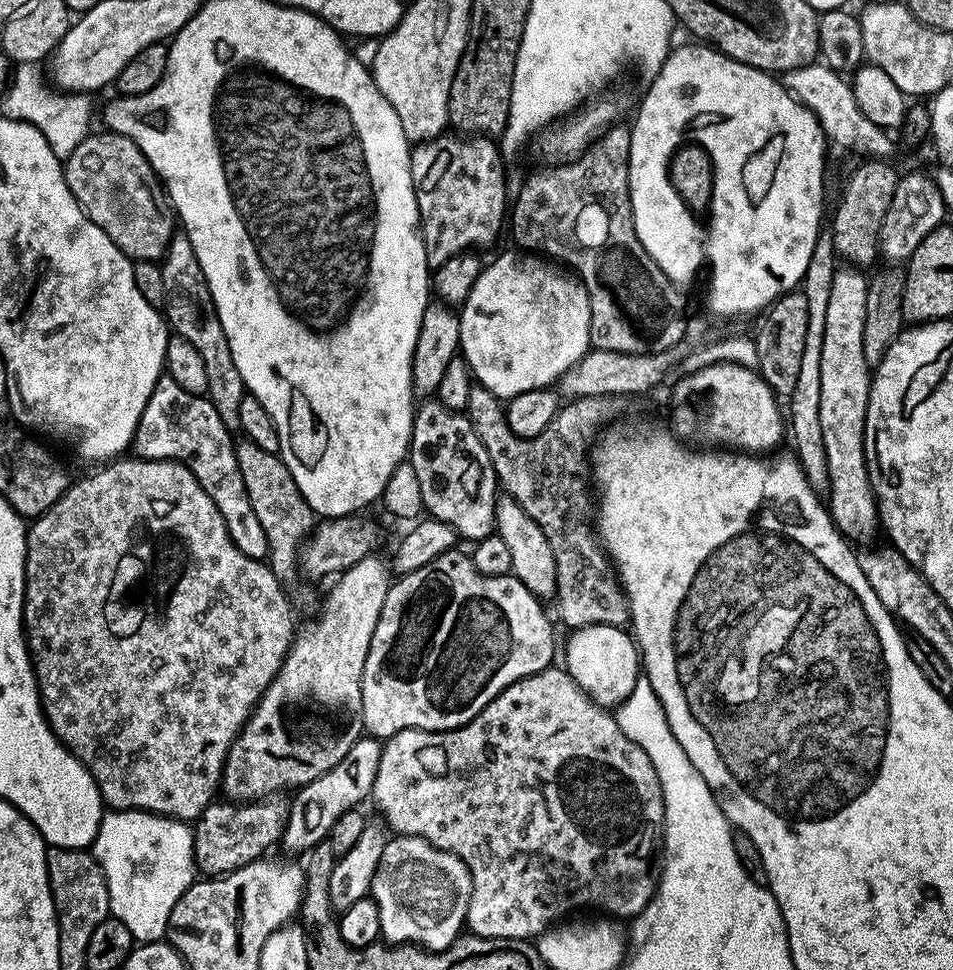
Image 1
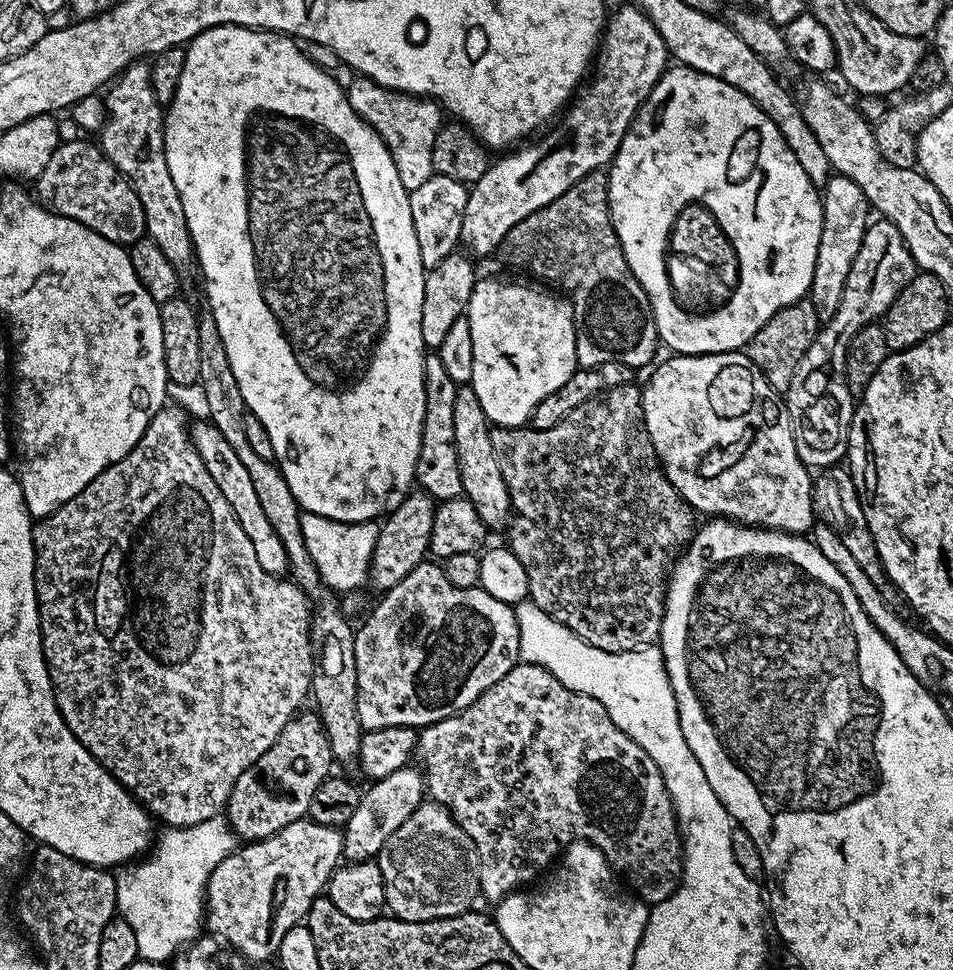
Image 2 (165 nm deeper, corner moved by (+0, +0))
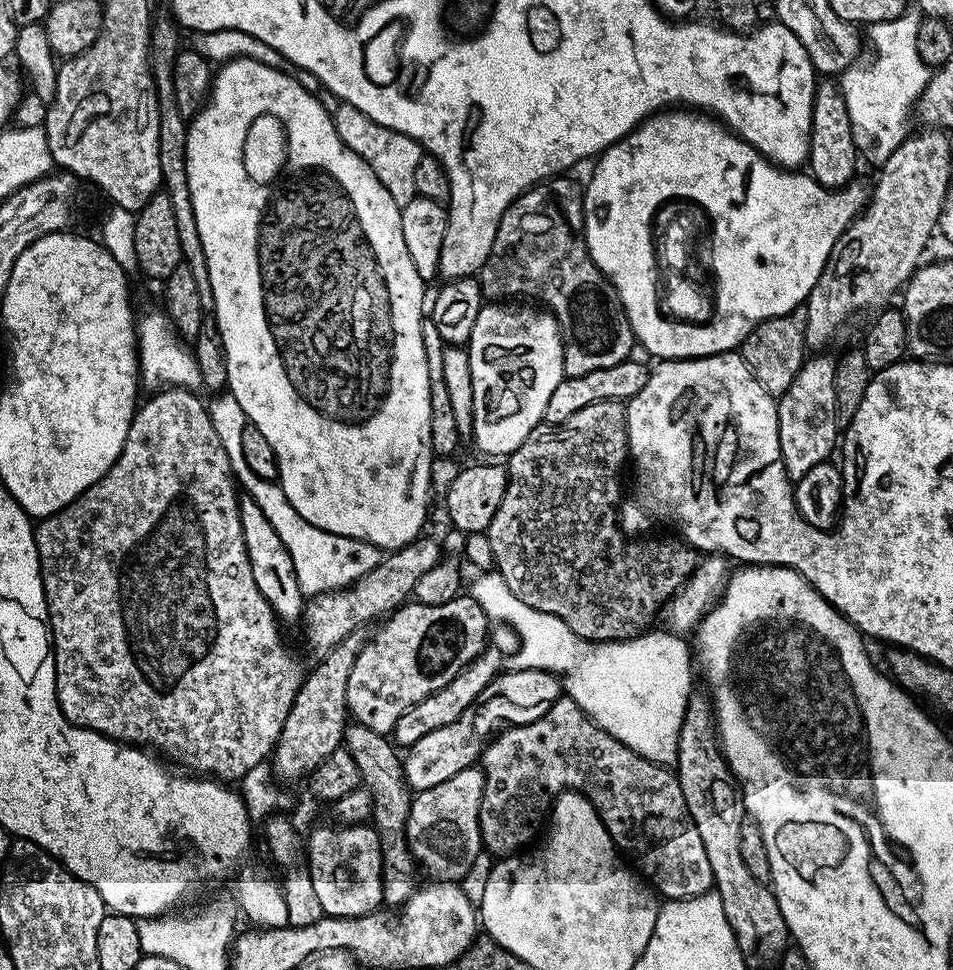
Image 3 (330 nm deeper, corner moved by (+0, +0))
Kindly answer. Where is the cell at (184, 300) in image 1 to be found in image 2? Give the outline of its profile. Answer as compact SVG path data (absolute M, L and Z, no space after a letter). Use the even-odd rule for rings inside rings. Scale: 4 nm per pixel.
M129 64L107 85L107 92L108 96L103 97L106 115L98 133L100 149L108 161L132 183L134 194L138 194L138 202L142 202L144 211L147 239L153 240L158 250L166 254L177 275L187 278L194 272L194 249L186 222L186 210L182 210L182 198L178 198L178 186L174 186L174 178L170 178L170 166L166 166L165 109L158 98L154 98L148 64Z

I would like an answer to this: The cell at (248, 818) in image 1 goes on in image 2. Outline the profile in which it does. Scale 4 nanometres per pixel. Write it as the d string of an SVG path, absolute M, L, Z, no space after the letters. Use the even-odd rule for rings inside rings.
M312 710L297 713L262 758L238 774L226 805L229 826L241 836L241 841L255 842L278 834L290 822L305 819L314 790L328 779L333 768L332 751L320 717Z

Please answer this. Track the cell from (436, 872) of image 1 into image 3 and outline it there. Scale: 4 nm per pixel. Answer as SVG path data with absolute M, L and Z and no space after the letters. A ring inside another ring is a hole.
M473 766L454 774L454 778L446 778L446 782L438 782L438 786L430 786L430 790L416 792L410 806L410 818L406 822L406 838L408 849L412 852L417 865L432 875L436 882L460 882L472 868L476 855L482 852L480 838L480 803L484 793L484 774L479 767Z

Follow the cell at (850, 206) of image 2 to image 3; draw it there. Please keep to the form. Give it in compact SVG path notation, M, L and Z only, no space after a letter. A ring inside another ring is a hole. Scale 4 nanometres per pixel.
M824 78L816 85L810 122L810 150L806 161L807 171L823 188L841 189L853 183L858 163L854 134L851 133L850 113L835 79Z

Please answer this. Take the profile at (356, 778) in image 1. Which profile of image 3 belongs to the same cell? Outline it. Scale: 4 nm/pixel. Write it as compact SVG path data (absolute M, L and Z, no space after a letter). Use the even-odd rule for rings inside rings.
M491 650L481 652L478 659L472 661L467 668L462 669L456 675L454 682L442 686L442 690L430 694L430 698L422 698L422 702L418 702L410 710L406 710L406 714L402 714L402 718L398 718L398 722L393 726L390 733L391 739L401 749L407 750L426 734L433 733L442 726L448 726L466 710L466 706L474 703L478 694L482 694L482 690L486 690L488 683L500 675L505 664L505 657L503 660L498 653L491 652Z

